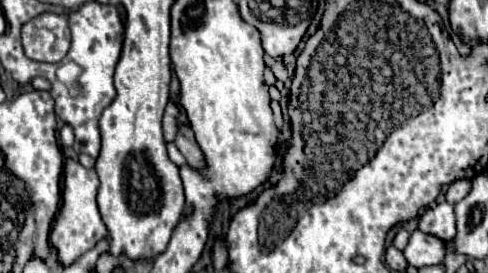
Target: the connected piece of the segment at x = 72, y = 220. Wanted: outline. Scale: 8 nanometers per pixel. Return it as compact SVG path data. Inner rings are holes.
M65 158L63 206L49 234L49 244L55 248L55 252L89 252L91 248L95 248L99 240L107 236L107 226L103 224L97 202L95 202L97 188L99 188L99 180L93 168L85 168L73 158Z

